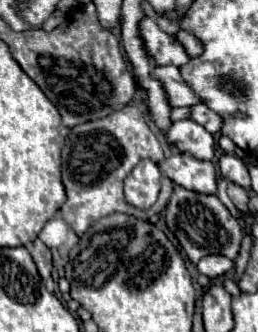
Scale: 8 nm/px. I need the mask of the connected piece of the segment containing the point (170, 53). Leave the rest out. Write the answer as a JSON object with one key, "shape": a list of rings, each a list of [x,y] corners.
{"shape":[[[148,16],[142,18],[140,34],[142,34],[146,50],[152,56],[156,66],[174,64],[174,66],[180,68],[190,60],[190,56],[186,54],[184,46],[180,42],[176,42],[174,36],[166,34],[164,30],[160,30],[160,26],[152,18],[148,18]]]}

